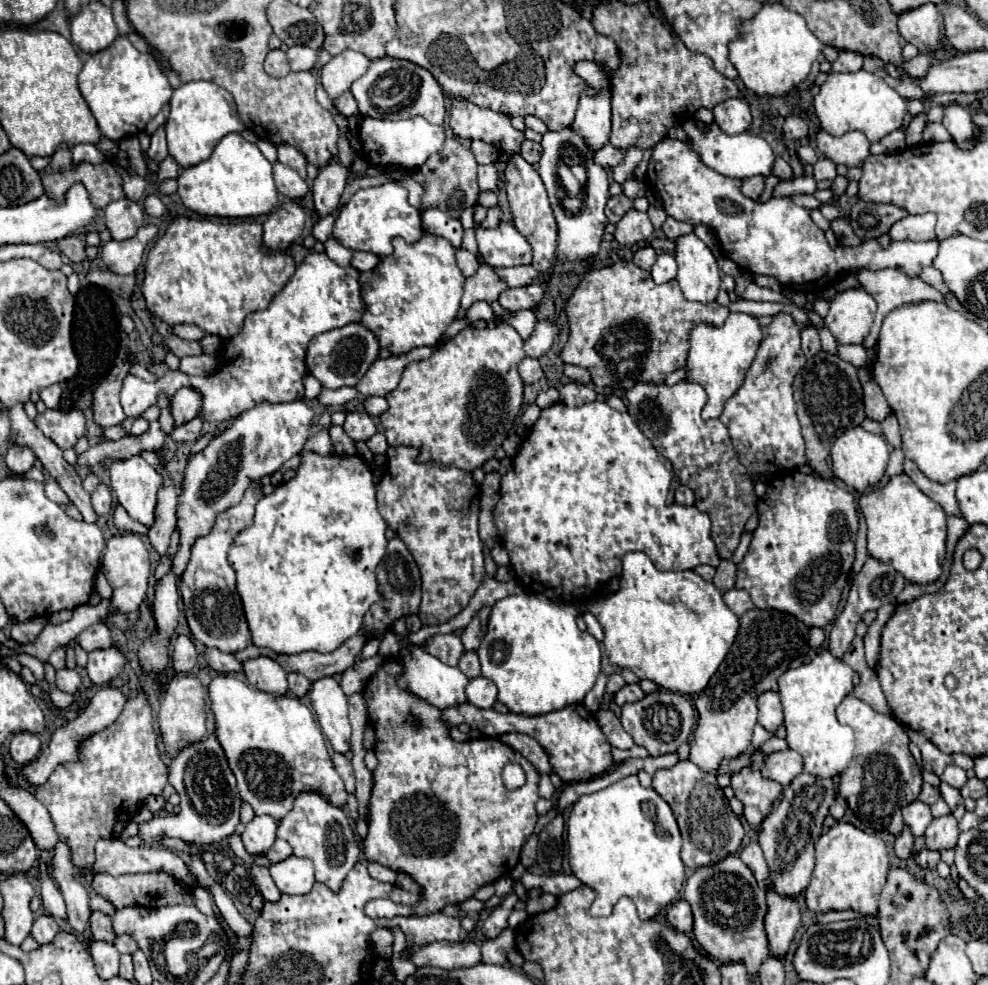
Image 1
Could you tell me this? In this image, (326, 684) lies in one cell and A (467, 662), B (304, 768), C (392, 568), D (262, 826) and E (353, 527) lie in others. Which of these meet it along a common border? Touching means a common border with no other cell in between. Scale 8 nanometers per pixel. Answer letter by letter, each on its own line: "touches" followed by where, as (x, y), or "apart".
A: apart
B: touches (320, 727)
C: apart
D: apart
E: apart

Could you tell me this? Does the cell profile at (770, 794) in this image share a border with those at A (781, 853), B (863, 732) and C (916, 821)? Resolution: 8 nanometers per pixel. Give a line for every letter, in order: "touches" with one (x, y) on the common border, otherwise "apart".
A: touches (771, 809)
B: apart
C: apart

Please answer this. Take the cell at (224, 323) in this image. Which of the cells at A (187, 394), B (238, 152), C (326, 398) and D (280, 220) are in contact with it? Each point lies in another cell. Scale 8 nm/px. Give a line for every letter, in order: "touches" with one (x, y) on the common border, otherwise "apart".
A: apart
B: touches (228, 219)
C: apart
D: touches (265, 247)

